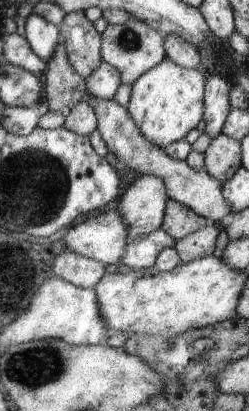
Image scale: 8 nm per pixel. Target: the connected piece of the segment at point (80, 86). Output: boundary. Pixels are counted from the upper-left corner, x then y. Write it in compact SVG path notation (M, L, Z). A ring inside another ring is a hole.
M61 43L47 65L44 93L49 111L62 114L65 119L72 108L87 95L86 80L72 69Z

